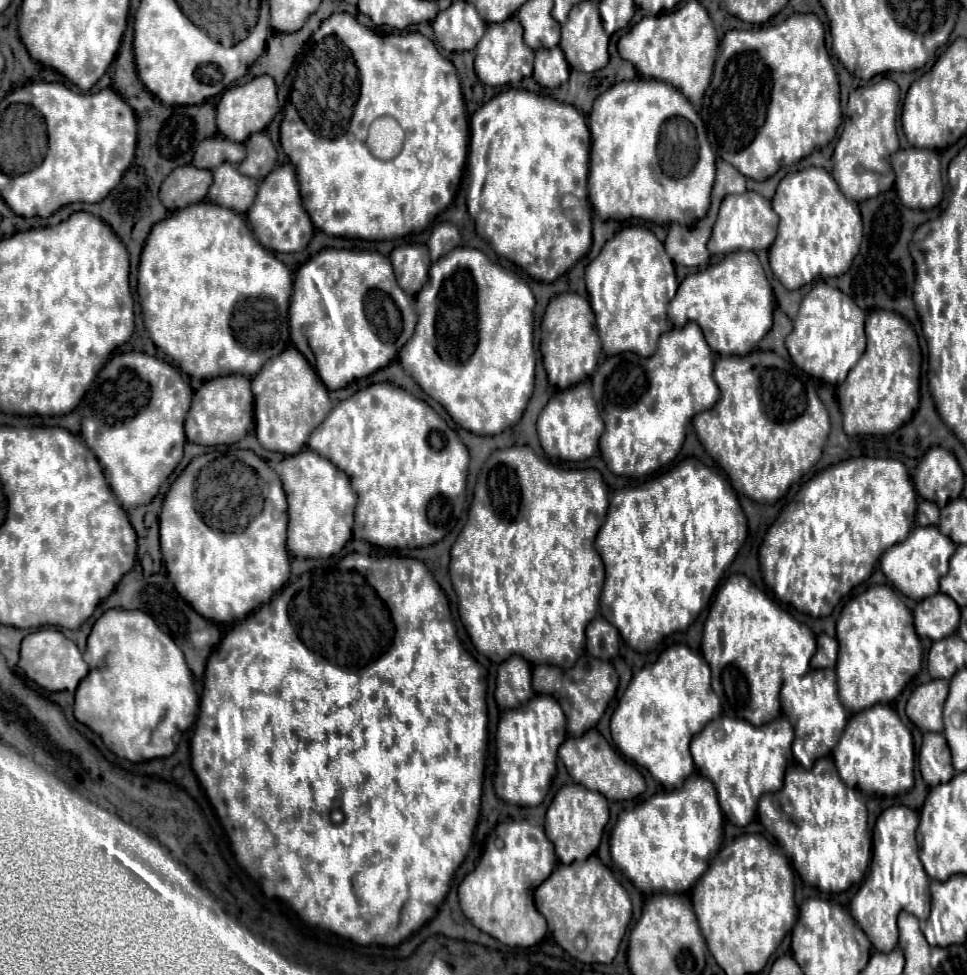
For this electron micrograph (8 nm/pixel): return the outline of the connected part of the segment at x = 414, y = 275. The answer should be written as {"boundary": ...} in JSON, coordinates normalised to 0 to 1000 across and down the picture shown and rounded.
{"boundary":[[[421,251],[406,255],[404,270],[413,294],[423,303],[431,303],[431,298],[442,290],[444,280],[444,264],[440,251]]]}

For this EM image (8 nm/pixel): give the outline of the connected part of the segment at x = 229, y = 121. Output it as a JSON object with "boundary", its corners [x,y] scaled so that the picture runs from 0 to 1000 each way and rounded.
{"boundary":[[[270,77],[253,87],[239,89],[231,95],[231,99],[224,108],[224,132],[237,145],[251,147],[251,145],[255,145],[255,141],[260,141],[260,136],[274,134],[286,116],[289,116],[289,106],[286,106],[284,83],[278,77]]]}

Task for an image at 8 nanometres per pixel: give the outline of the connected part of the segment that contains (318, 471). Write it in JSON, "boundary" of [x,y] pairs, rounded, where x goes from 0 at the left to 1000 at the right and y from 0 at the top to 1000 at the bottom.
{"boundary":[[[313,461],[295,469],[284,477],[284,485],[293,493],[295,508],[299,506],[299,545],[297,561],[303,571],[336,573],[351,567],[363,553],[365,524],[369,508],[363,502],[361,489],[340,471],[322,461]]]}

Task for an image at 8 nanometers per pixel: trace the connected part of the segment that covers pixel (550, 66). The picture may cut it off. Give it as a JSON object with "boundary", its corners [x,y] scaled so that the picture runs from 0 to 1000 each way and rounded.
{"boundary":[[[578,48],[553,52],[551,81],[559,89],[568,89],[568,91],[574,91],[588,83],[588,67]]]}

